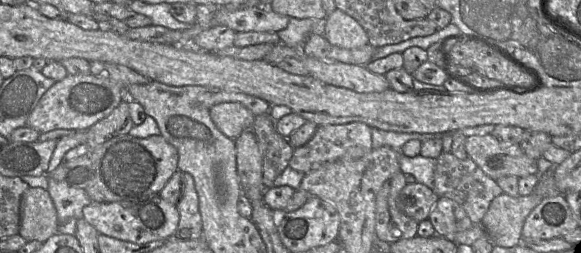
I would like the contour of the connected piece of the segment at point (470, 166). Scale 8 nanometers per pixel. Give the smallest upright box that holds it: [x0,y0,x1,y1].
[433,152,505,224]

